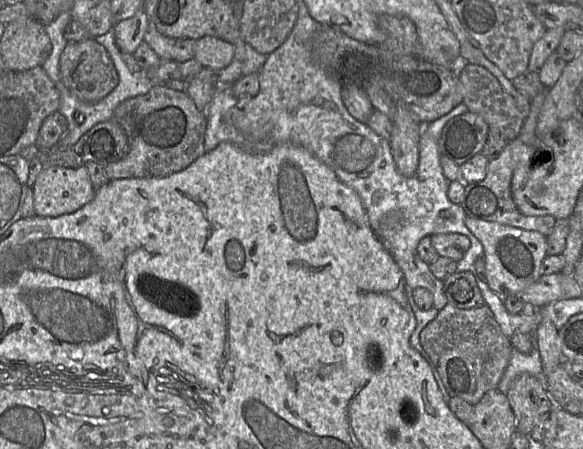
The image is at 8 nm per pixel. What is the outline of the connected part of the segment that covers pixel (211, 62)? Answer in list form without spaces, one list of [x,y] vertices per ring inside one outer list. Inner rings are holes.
[[[205,36],[194,43],[194,59],[203,67],[223,69],[234,57],[235,46],[216,37]]]

